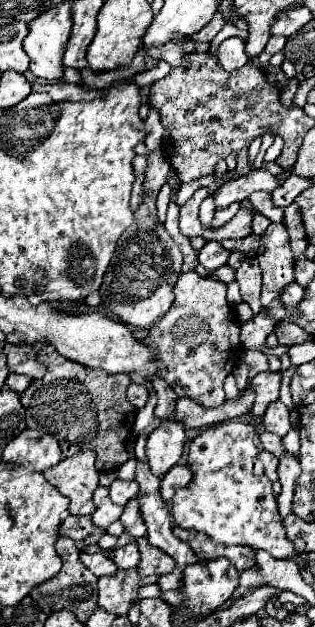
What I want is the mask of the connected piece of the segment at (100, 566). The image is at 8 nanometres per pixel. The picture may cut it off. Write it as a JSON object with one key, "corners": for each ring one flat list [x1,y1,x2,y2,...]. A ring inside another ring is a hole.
{"corners":[[80,554,82,564,94,574,94,576,114,576,118,568,114,568,114,562,110,558,106,558,104,554]]}

